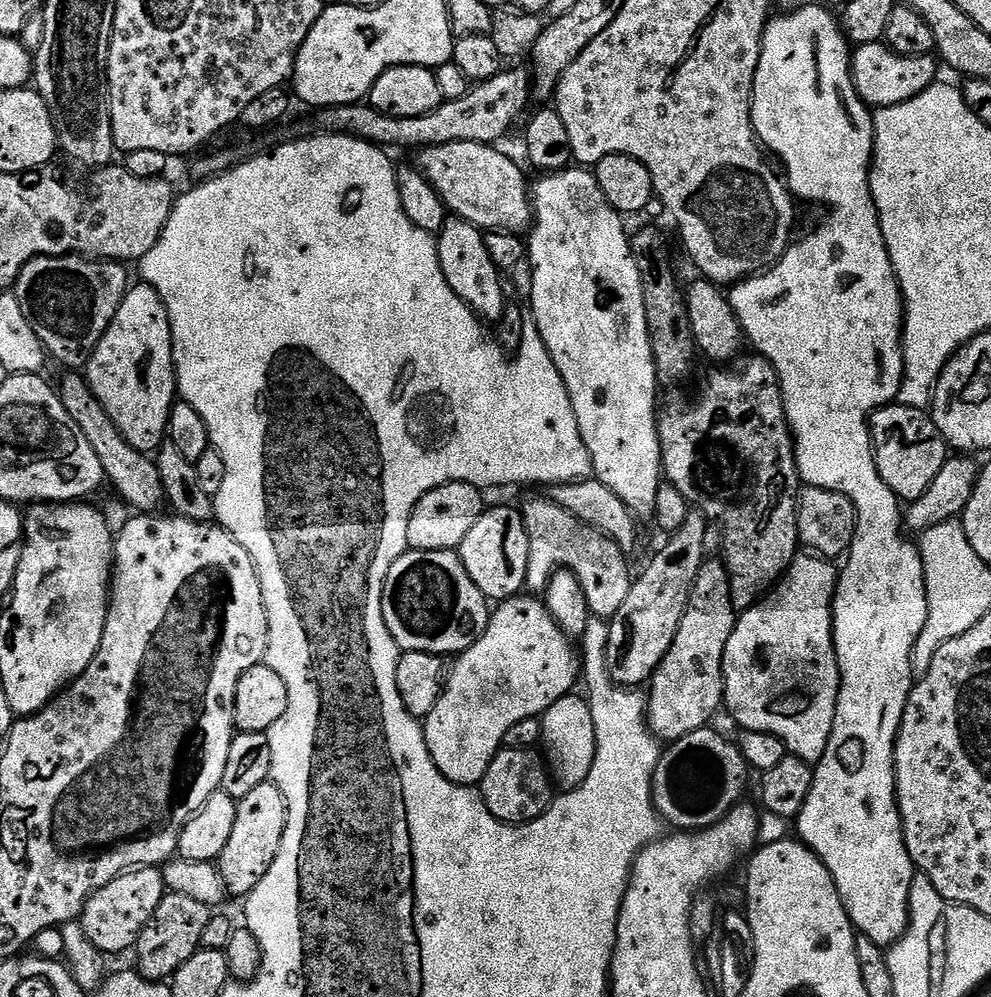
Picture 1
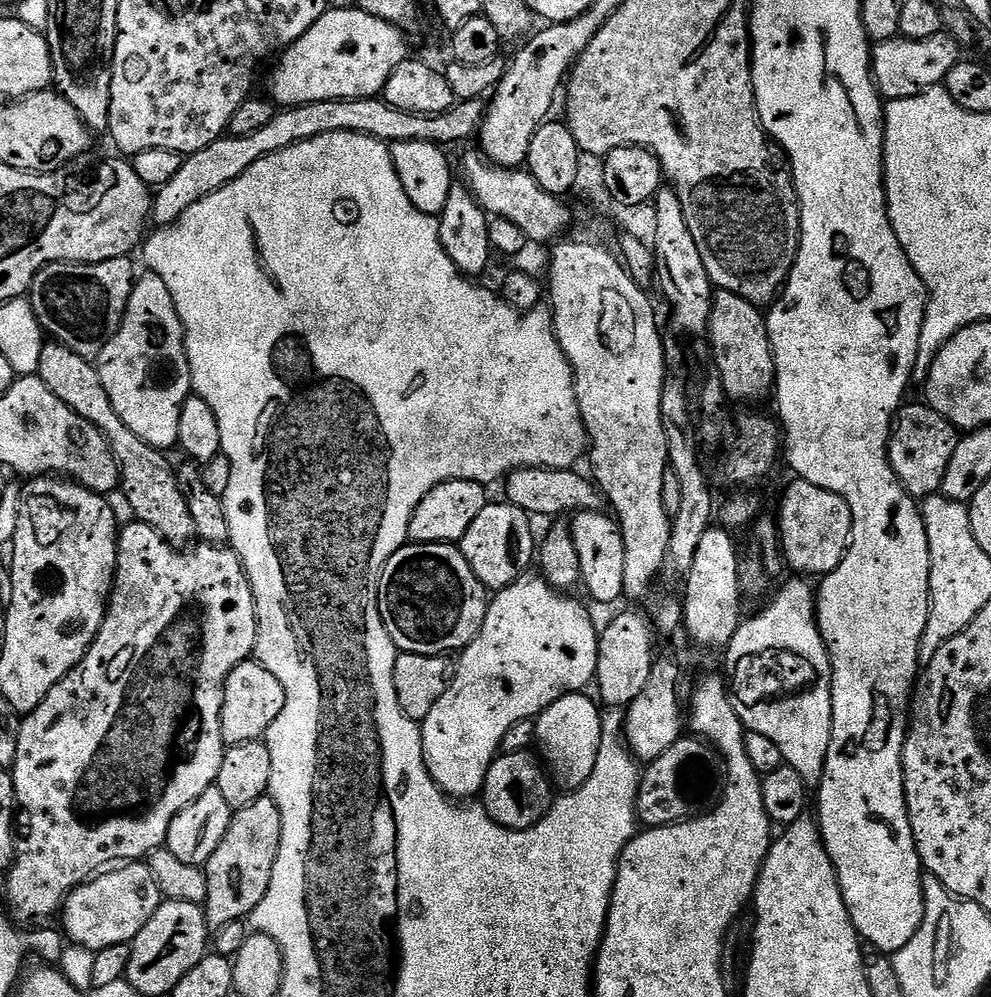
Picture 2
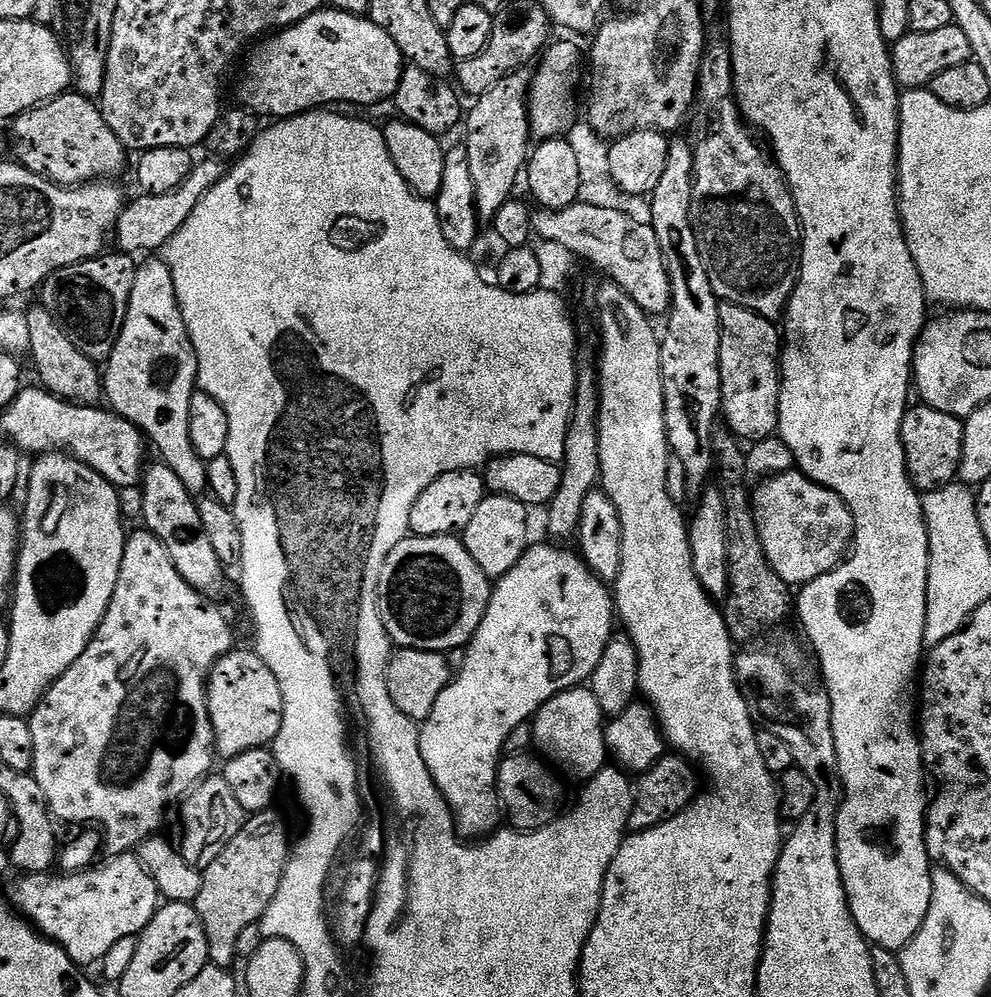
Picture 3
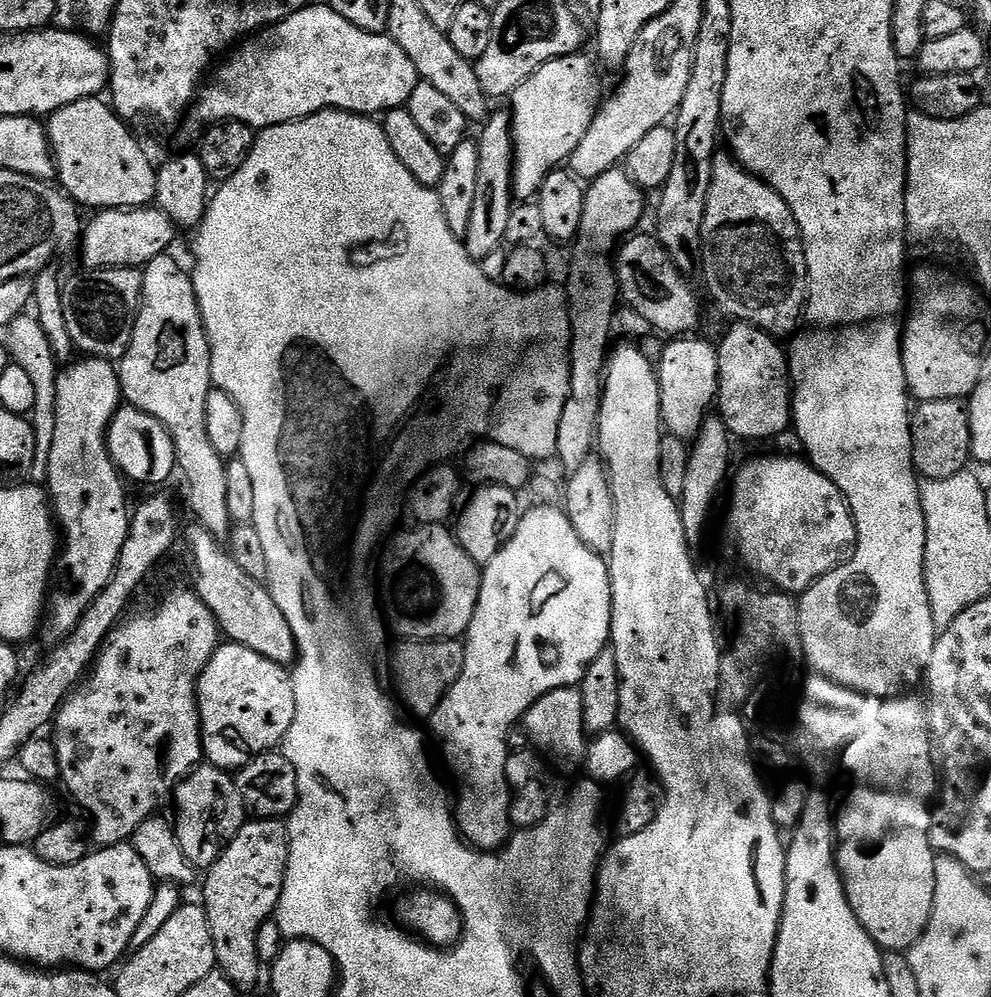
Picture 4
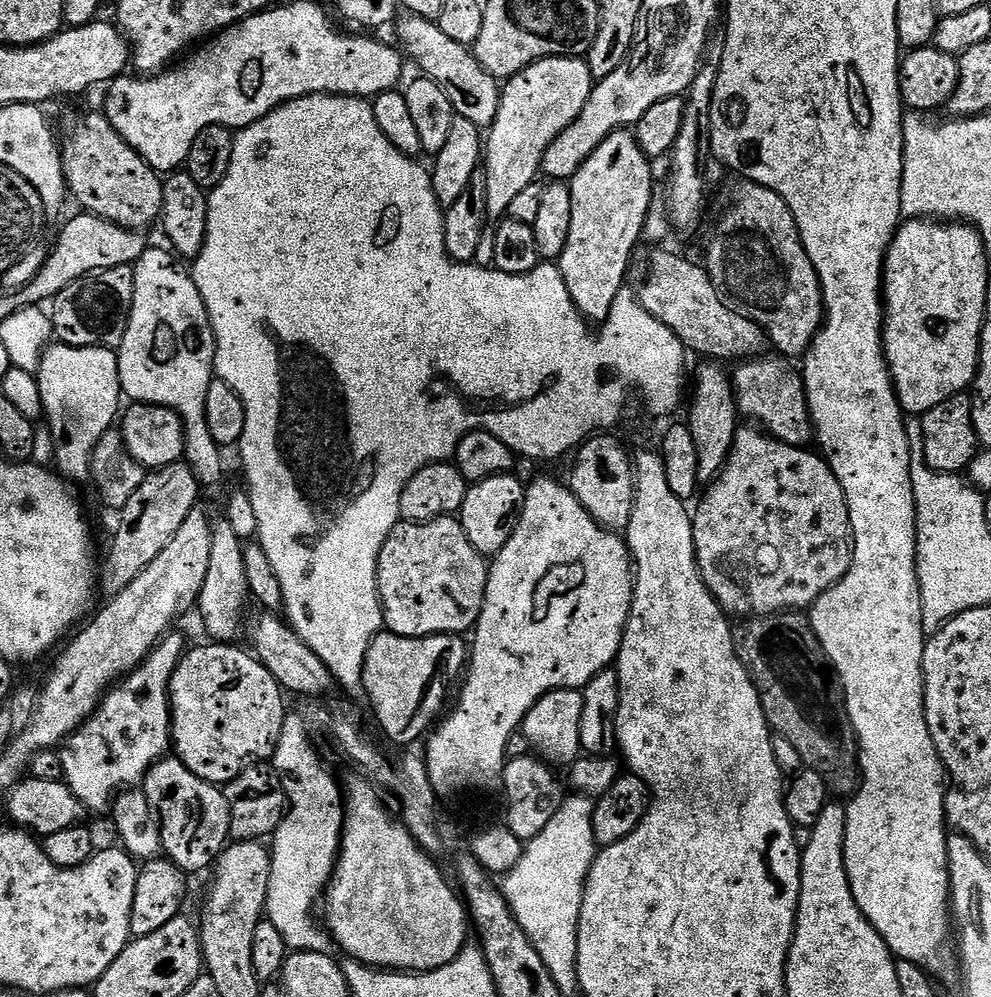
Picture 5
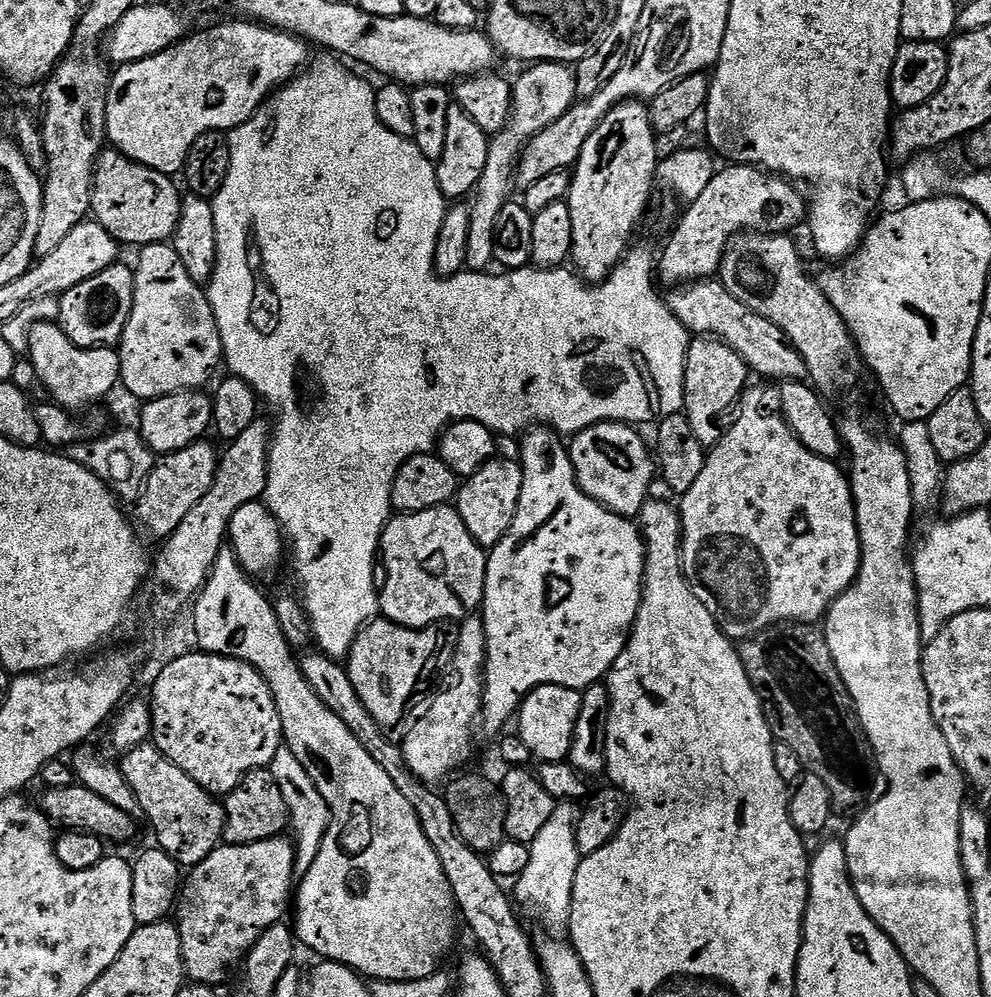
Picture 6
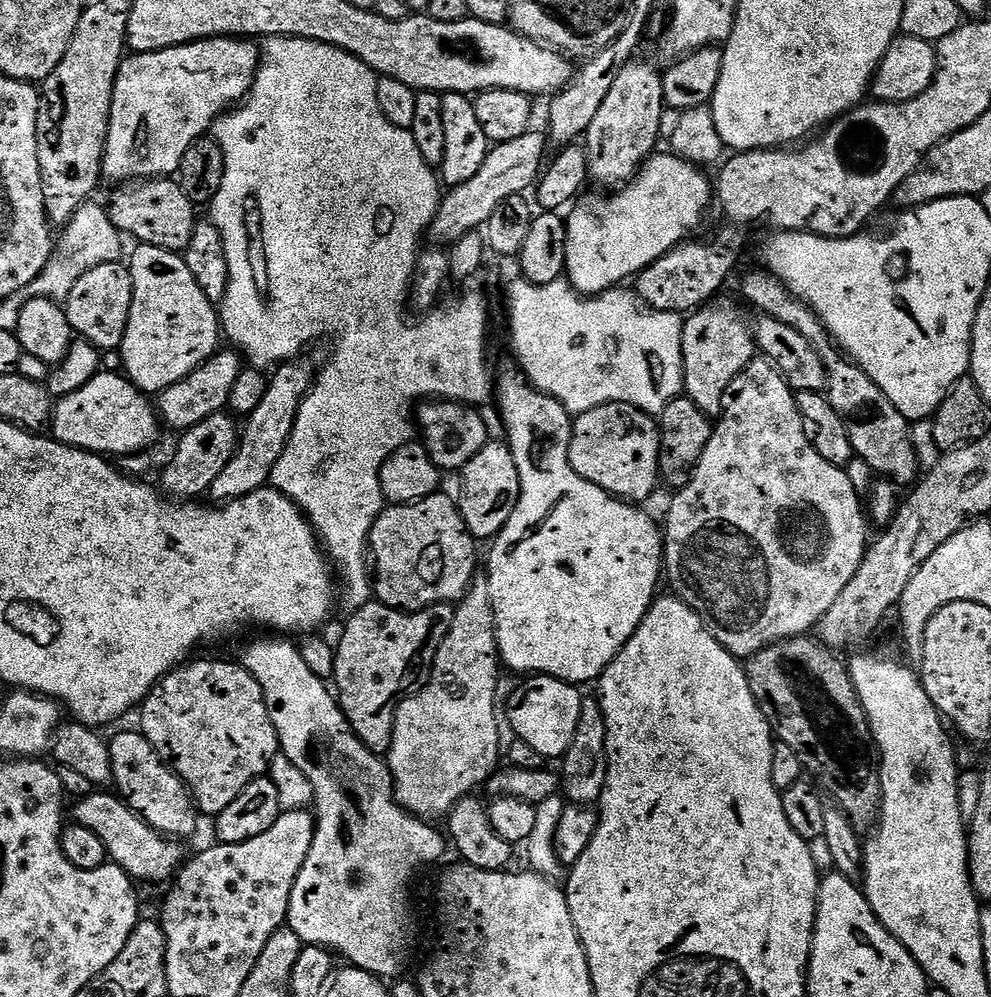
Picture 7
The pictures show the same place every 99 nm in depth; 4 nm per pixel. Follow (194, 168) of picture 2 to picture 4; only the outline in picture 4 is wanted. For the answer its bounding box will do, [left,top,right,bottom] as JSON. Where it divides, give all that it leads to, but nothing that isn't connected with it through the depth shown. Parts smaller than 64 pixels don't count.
[78,206,178,269]

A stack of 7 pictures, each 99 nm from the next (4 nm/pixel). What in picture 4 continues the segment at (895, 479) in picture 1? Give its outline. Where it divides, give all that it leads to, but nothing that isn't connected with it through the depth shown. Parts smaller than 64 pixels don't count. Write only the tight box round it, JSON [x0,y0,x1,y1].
[912,400,972,481]

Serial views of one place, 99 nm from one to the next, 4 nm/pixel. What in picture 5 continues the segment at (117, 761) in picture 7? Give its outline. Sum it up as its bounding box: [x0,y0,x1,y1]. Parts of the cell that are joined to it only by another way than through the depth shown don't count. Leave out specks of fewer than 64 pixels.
[146,758,230,874]

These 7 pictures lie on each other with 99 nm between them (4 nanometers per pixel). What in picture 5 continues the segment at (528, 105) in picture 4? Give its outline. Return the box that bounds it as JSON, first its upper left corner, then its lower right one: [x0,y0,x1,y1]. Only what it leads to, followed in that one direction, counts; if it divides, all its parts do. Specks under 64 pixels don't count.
[484,56,594,221]

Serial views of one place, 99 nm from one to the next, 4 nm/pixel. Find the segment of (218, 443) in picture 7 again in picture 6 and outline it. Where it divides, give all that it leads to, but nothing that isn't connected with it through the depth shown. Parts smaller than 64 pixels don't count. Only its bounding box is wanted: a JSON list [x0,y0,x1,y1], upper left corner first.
[134,438,221,542]

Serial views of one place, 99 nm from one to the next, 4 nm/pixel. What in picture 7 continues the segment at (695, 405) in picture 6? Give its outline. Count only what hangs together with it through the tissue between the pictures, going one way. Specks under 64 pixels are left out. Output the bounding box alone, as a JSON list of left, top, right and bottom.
[682,299,758,418]

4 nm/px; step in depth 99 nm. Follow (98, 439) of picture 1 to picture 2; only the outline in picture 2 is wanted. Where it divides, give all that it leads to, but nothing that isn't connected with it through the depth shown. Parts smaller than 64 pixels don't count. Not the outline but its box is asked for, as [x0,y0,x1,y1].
[38,342,198,546]

